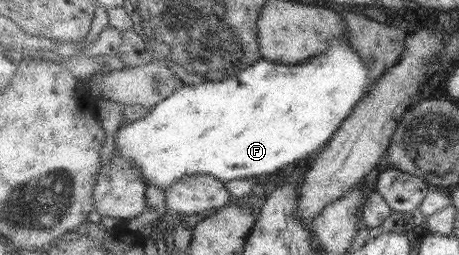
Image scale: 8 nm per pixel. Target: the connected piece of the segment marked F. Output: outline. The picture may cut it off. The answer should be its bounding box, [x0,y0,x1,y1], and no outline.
[115,39,370,192]

